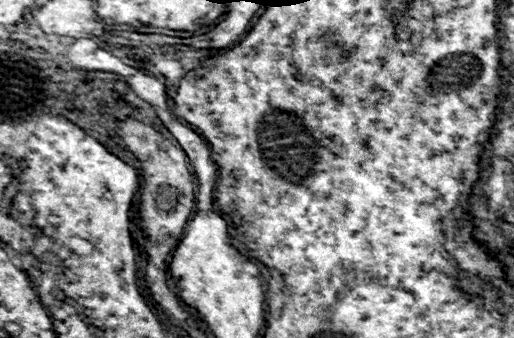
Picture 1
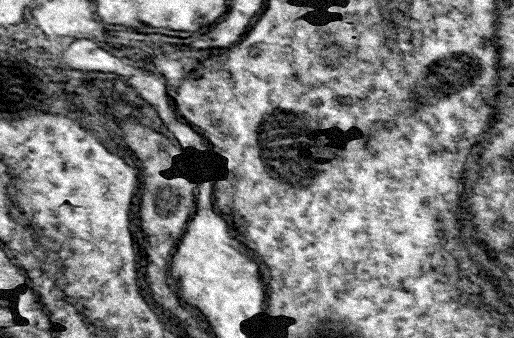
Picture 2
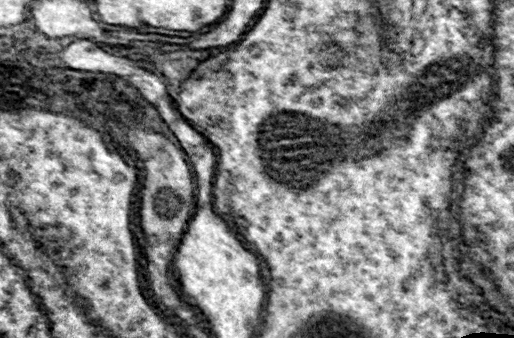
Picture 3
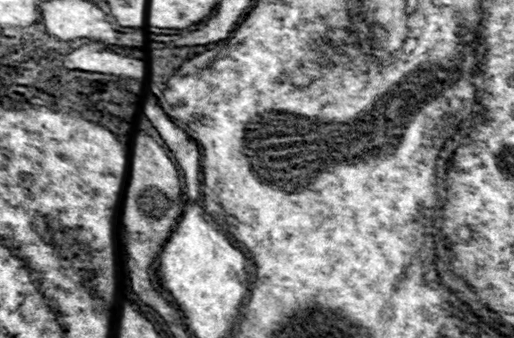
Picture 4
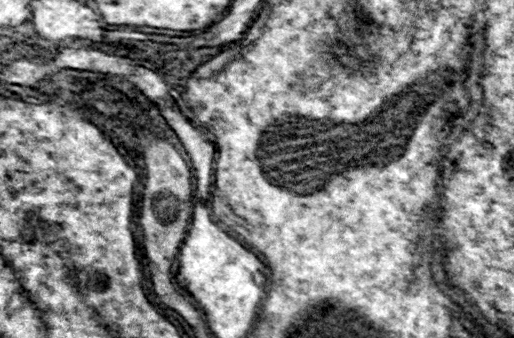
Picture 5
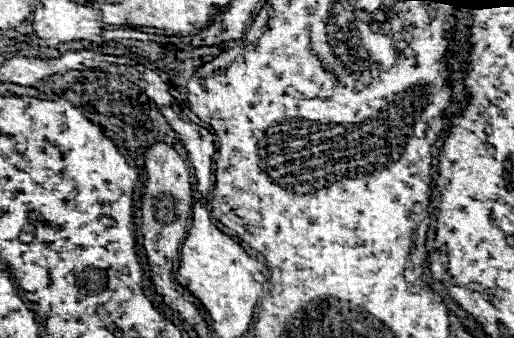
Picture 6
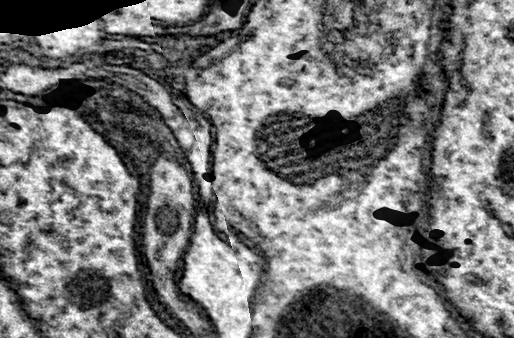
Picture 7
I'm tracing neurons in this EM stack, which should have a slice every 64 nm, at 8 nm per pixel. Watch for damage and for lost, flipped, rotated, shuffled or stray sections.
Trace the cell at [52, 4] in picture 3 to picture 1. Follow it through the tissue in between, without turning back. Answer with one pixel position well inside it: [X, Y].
[68, 15]

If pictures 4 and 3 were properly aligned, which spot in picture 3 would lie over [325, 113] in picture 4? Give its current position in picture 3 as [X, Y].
[335, 115]

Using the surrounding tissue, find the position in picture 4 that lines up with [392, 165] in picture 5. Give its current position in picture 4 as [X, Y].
[384, 164]

